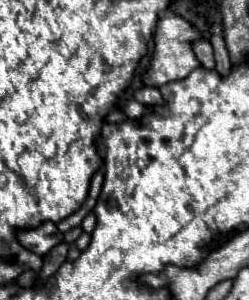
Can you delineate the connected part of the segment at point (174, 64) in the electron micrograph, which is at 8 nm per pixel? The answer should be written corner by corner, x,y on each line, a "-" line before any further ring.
163,17
157,23
155,29
155,47
153,47
153,57
149,63
149,69
143,73
143,83
151,87
161,87
169,81
179,81
191,73
191,69
199,67
199,61
191,49
191,43
195,39
201,39
201,35
183,19
183,17

